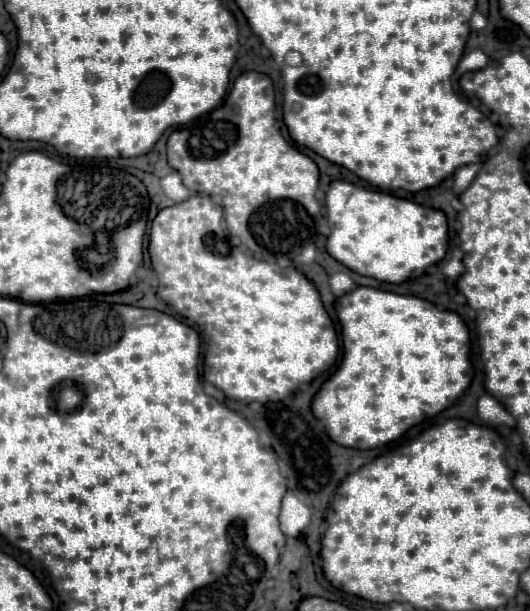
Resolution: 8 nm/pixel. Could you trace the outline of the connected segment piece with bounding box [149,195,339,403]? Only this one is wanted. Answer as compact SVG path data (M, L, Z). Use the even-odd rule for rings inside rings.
M195 195L159 211L151 227L151 263L159 275L159 297L179 315L205 325L209 337L221 335L221 353L205 353L203 377L237 401L283 401L301 383L311 383L333 367L339 341L333 319L327 315L317 287L295 267L279 267L233 249L225 237L223 209L207 195Z

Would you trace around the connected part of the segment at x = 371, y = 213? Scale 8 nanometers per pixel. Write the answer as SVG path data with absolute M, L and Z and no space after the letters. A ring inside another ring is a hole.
M347 181L331 183L325 205L331 227L327 251L359 275L400 284L410 280L413 271L439 263L447 253L447 217L439 209L423 207L381 191L363 189Z

